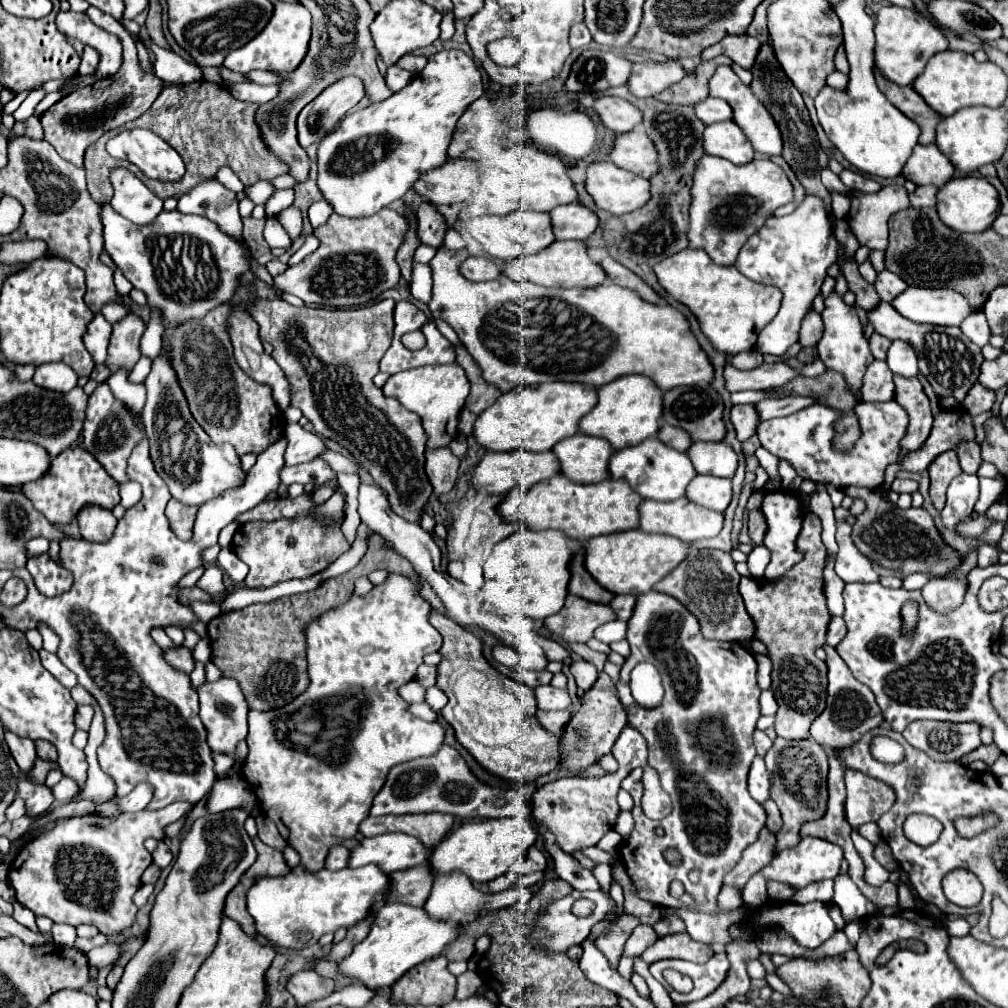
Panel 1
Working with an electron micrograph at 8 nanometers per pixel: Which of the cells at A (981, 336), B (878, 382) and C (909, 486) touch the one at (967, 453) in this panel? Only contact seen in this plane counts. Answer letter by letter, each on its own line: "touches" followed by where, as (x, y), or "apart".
A: apart
B: apart
C: apart

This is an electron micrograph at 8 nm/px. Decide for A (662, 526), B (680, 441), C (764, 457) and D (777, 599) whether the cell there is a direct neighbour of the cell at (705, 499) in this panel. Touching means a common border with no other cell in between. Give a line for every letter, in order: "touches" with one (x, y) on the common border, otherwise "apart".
A: touches (702, 505)
B: apart
C: apart
D: apart

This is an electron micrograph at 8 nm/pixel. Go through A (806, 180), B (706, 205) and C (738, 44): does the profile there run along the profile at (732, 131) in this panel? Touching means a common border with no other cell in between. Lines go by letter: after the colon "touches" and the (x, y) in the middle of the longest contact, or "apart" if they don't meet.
A: apart
B: touches (728, 159)
C: apart

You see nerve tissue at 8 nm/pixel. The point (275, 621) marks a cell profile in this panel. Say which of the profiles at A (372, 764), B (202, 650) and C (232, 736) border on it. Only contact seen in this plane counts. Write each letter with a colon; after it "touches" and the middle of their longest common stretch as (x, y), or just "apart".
A: touches (306, 661)
B: touches (210, 648)
C: touches (239, 687)

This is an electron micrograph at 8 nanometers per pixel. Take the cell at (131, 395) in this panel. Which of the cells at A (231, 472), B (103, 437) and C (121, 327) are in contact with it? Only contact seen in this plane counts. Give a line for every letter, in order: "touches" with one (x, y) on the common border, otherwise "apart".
A: touches (144, 401)
B: touches (121, 403)
C: touches (119, 370)

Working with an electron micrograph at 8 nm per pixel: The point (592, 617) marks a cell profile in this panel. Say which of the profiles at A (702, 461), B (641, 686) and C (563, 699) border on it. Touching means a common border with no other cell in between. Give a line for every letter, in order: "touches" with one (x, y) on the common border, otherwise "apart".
A: apart
B: apart
C: apart

